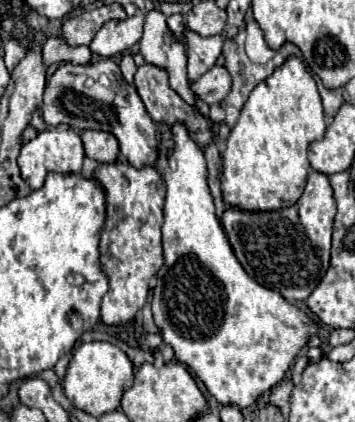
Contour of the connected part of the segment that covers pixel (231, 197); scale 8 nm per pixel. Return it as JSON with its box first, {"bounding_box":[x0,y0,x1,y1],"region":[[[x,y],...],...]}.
{"bounding_box":[222,58,324,212],"region":[[[290,58],[286,64],[282,64],[268,80],[260,82],[248,102],[244,104],[240,118],[236,126],[232,128],[226,150],[222,152],[222,198],[224,204],[236,210],[246,212],[270,212],[280,210],[296,204],[296,200],[302,196],[306,186],[306,176],[310,170],[308,162],[308,146],[316,140],[324,138],[324,114],[322,114],[322,102],[316,90],[314,78],[308,74],[304,64],[298,58]]]}

